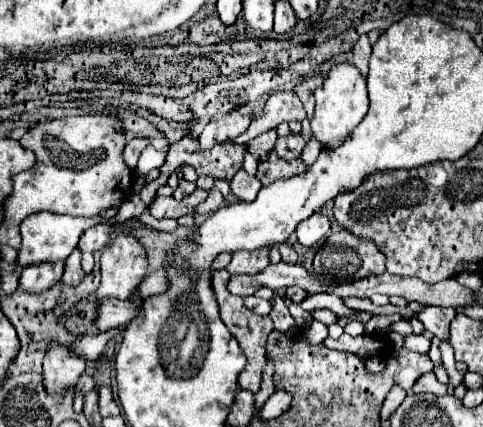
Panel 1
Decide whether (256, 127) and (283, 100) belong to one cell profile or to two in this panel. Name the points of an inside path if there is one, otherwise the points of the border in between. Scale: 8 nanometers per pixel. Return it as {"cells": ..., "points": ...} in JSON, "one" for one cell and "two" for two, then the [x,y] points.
{"cells":"one","points":[[273,114]]}

